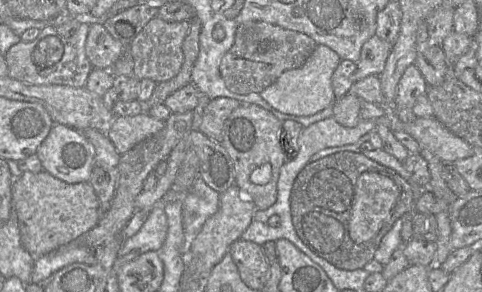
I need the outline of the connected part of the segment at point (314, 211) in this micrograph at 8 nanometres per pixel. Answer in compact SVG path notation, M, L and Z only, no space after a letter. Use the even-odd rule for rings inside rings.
M341 151L316 161L310 161L297 175L290 197L293 226L301 241L316 255L335 267L353 271L363 269L374 259L382 238L394 223L405 214L413 214L413 189L407 180L394 170L381 165L360 152ZM363 172L376 172L391 178L399 188L399 198L392 214L380 230L368 241L355 243L349 235L349 220L355 202L357 179Z

